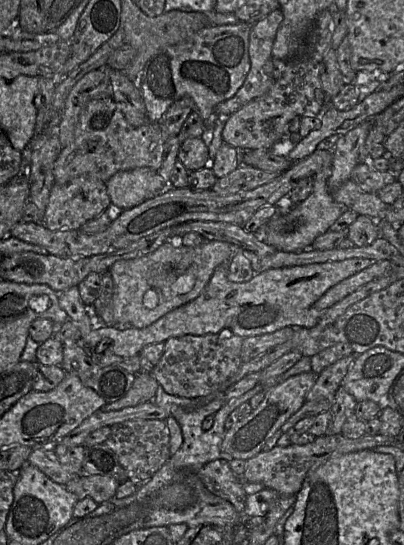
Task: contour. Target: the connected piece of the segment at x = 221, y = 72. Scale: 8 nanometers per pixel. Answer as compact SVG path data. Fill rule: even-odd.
M239 21L236 24L209 25L196 32L189 39L166 46L156 52L145 65L137 81L151 122L160 122L169 107L183 97L190 97L196 110L205 121L207 129L213 129L217 113L215 107L230 98L243 85L250 70L249 34L251 24Z

